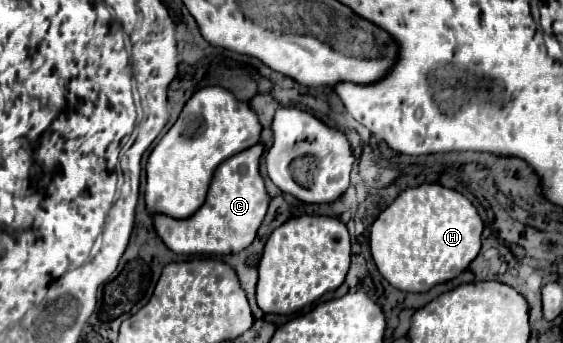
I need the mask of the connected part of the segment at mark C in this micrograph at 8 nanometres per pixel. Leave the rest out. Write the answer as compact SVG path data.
M258 143L224 161L214 173L206 203L190 219L178 221L172 217L152 217L160 239L174 253L180 255L194 255L194 253L230 255L246 249L254 241L256 231L262 225L270 205L270 195L266 193L264 179L260 177L258 171L262 151L264 147Z

